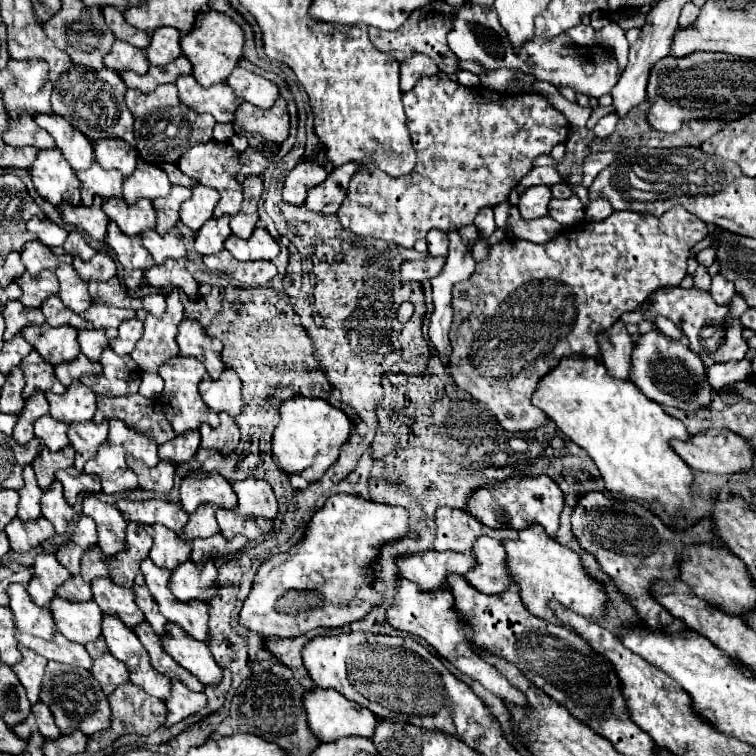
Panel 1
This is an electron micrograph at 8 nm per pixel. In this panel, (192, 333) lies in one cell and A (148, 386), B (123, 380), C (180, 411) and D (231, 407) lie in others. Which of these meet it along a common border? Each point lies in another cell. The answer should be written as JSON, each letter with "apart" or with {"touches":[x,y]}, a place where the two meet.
{"A":"apart","B":"apart","C":{"touches":[196,359]},"D":{"touches":[212,378]}}

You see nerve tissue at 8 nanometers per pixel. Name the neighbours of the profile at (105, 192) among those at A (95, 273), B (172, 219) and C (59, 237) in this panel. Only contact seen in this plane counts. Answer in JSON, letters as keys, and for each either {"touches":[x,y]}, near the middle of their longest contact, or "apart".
{"A":"apart","B":"apart","C":"apart"}

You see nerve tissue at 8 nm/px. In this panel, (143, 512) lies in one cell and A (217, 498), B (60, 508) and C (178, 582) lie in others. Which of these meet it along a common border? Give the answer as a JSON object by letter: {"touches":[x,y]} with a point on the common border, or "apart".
{"A":{"touches":[184,508]},"B":"apart","C":"apart"}

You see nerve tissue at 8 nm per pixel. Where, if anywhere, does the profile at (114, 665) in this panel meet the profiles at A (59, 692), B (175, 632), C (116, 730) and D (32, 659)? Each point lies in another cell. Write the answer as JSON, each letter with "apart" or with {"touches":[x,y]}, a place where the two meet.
{"A":{"touches":[98,683]},"B":"apart","C":{"touches":[118,686]},"D":"apart"}

